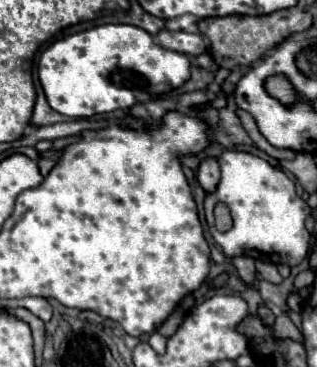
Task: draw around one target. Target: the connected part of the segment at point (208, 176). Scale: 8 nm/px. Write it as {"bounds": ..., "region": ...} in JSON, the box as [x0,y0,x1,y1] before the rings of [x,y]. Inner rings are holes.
{"bounds":[197,157,219,193],"region":[[[213,157],[205,159],[197,171],[197,179],[199,179],[199,185],[203,187],[205,193],[213,193],[217,189],[217,183],[219,183],[219,165]]]}

